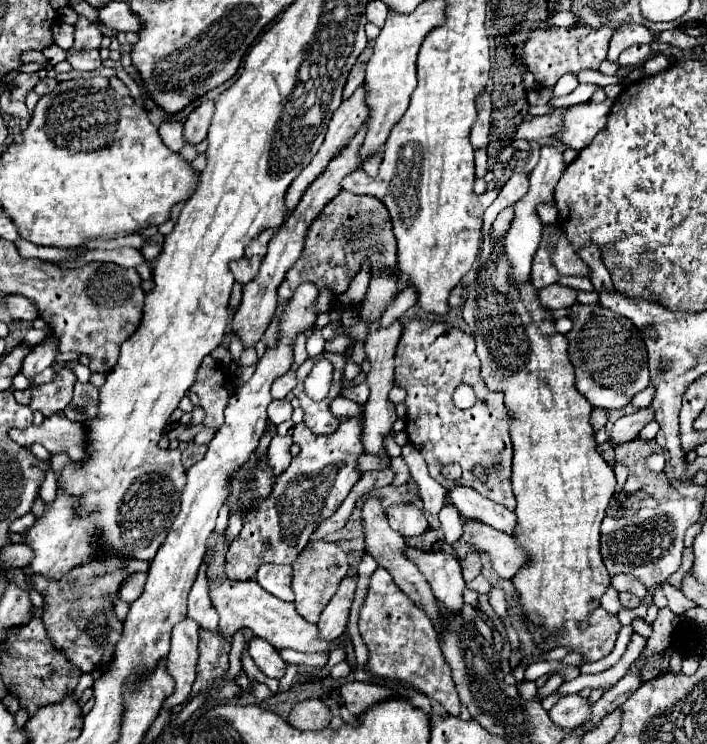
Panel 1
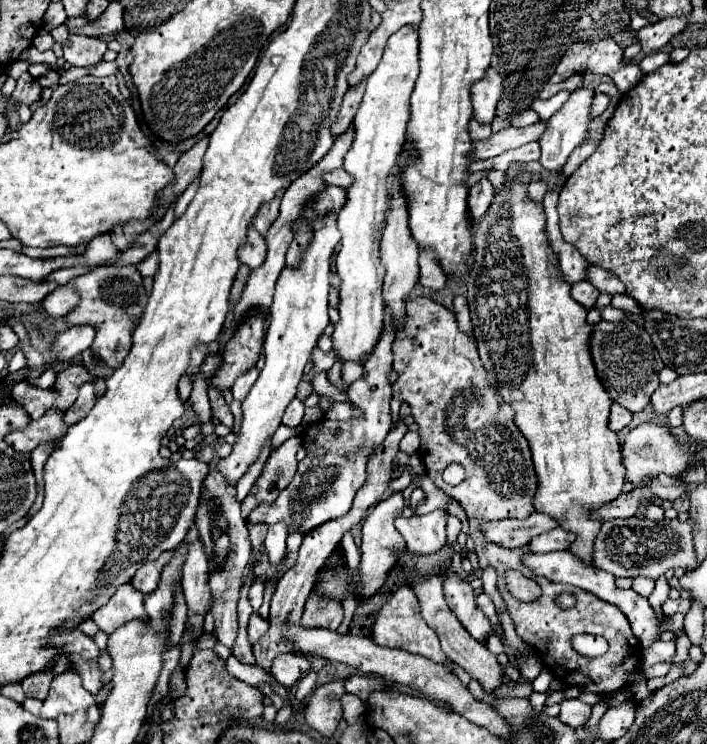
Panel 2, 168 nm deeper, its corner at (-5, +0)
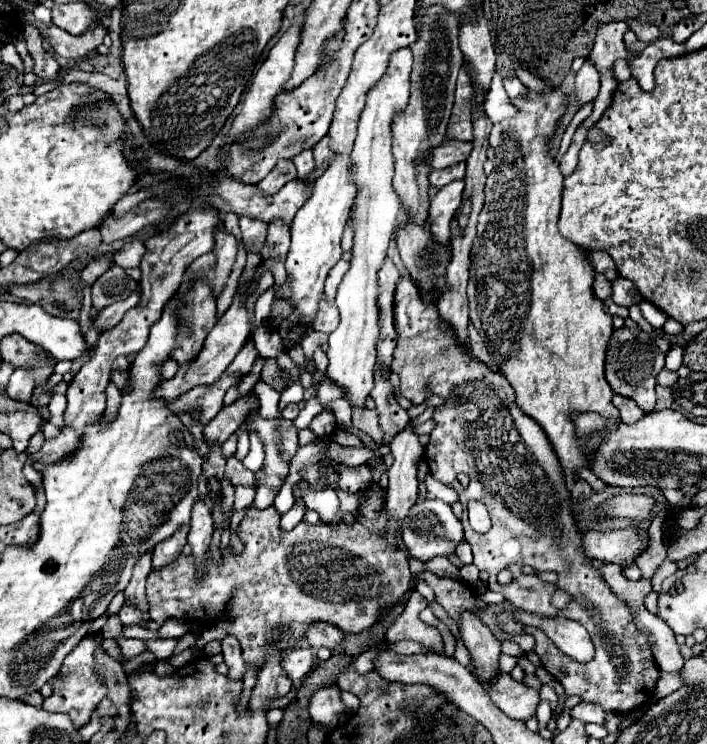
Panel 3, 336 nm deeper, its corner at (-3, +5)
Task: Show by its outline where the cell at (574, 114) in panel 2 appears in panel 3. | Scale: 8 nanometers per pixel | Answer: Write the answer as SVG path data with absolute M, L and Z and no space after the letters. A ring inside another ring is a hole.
M586 60L584 66L576 74L576 98L578 98L580 106L584 106L592 98L596 98L598 90L600 90L600 74L598 74L594 62Z

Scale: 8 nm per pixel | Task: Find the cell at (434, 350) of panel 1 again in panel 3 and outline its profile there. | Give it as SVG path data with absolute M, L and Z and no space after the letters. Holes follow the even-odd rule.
M402 276L394 292L394 328L398 340L390 368L400 376L402 396L412 404L424 402L424 398L432 394L446 398L446 404L438 406L432 416L436 426L426 446L430 474L438 482L454 488L462 506L466 506L468 500L478 500L488 508L492 528L486 534L478 534L470 528L466 510L460 518L466 540L474 552L474 564L478 570L490 574L488 588L502 592L504 598L520 610L540 616L564 616L580 622L588 630L596 654L590 662L582 664L560 652L538 628L528 628L524 624L498 626L506 634L518 630L536 638L534 650L542 666L564 686L566 696L592 700L606 712L628 714L652 698L660 678L650 642L634 628L634 616L626 604L622 604L602 576L586 564L590 558L582 552L578 540L576 520L570 508L570 490L562 476L562 464L558 464L558 456L554 456L554 448L550 448L550 440L546 440L546 432L542 432L536 420L530 420L530 416L518 410L508 380L486 364L470 360L462 346L456 344L454 336L440 330L440 324L442 318L436 308L432 304L422 304L414 282ZM460 472L470 476L468 488L462 488L458 482ZM524 564L530 564L536 572L556 572L558 580L552 584L540 580L536 574L526 576L522 574ZM500 570L512 572L514 580L510 586L498 584L496 574ZM558 588L572 596L572 602L562 610L550 606L550 598Z

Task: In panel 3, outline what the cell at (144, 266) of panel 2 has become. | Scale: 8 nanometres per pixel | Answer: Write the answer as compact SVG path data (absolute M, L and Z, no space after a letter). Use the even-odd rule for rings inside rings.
M140 240L124 242L122 248L114 256L114 264L120 268L136 268L144 256L144 244Z

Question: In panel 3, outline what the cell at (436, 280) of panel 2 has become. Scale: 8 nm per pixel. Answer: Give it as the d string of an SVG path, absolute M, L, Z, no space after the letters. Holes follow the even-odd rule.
M454 180L440 188L432 202L430 202L430 216L432 216L432 234L436 236L436 242L444 242L452 236L450 232L450 220L454 218L456 210L462 204L462 192L464 190L464 180Z

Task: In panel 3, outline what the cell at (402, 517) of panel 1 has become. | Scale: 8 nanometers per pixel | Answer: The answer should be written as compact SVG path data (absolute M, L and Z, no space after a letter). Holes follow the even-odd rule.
M424 500L424 502L414 504L408 516L402 520L402 540L406 544L406 550L414 558L426 562L434 556L452 556L456 546L464 542L464 526L454 516L450 504L442 500Z

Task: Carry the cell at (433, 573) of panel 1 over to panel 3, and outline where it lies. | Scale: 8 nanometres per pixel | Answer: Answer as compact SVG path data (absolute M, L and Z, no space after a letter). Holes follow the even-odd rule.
M464 612L460 622L460 636L464 646L470 652L470 664L474 676L482 680L490 680L494 672L500 672L498 660L500 660L500 642L494 638L494 634L472 614Z

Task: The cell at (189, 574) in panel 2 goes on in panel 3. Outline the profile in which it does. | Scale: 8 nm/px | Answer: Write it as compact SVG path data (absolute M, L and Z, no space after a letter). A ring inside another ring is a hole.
M196 500L192 520L190 520L188 544L192 546L192 556L196 558L198 570L202 570L202 562L206 556L208 544L212 540L212 528L214 528L214 518L210 516L210 508L206 508L206 504L202 504L202 500Z

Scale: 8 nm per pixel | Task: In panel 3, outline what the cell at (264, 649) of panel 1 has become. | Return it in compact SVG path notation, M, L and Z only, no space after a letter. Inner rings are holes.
M296 648L294 652L290 652L282 660L282 668L288 672L288 676L292 678L292 682L302 680L314 668L312 652L310 650L304 650L304 648Z

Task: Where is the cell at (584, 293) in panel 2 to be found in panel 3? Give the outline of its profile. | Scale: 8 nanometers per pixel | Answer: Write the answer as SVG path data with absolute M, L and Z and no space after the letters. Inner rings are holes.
M596 274L594 292L596 292L596 298L608 300L608 298L610 298L610 280L608 280L606 276L602 276L602 274Z

